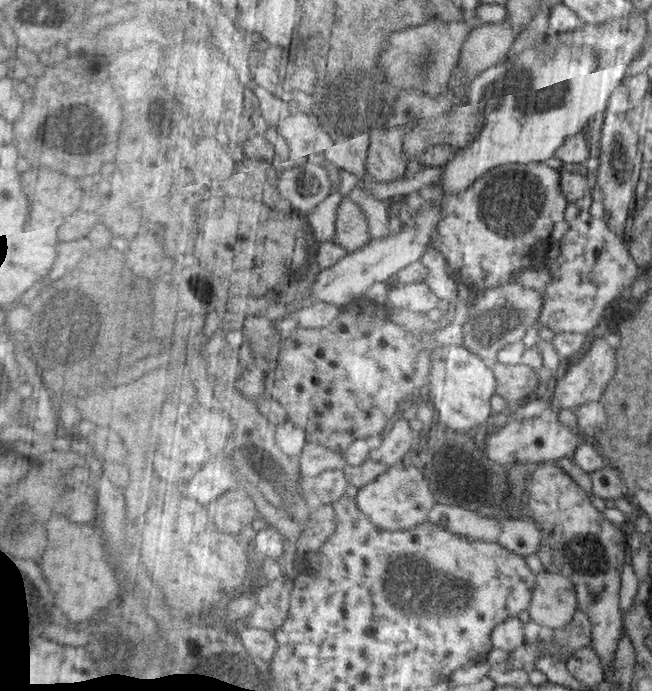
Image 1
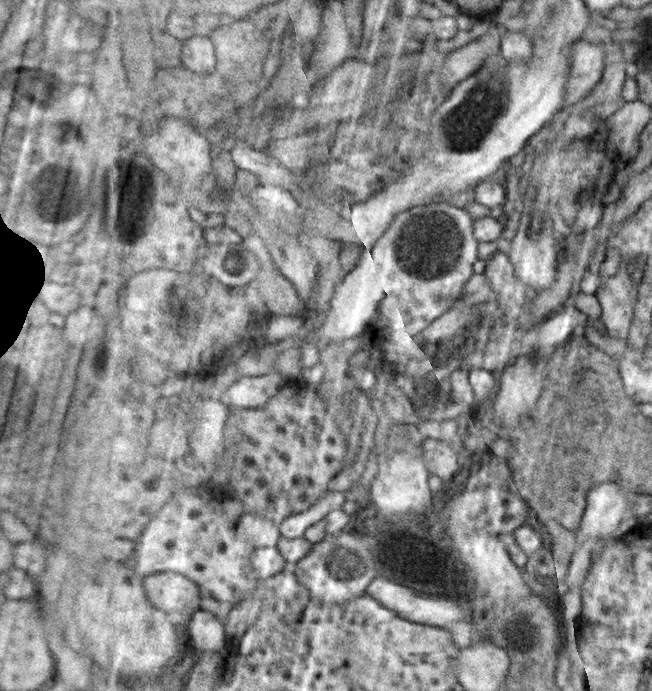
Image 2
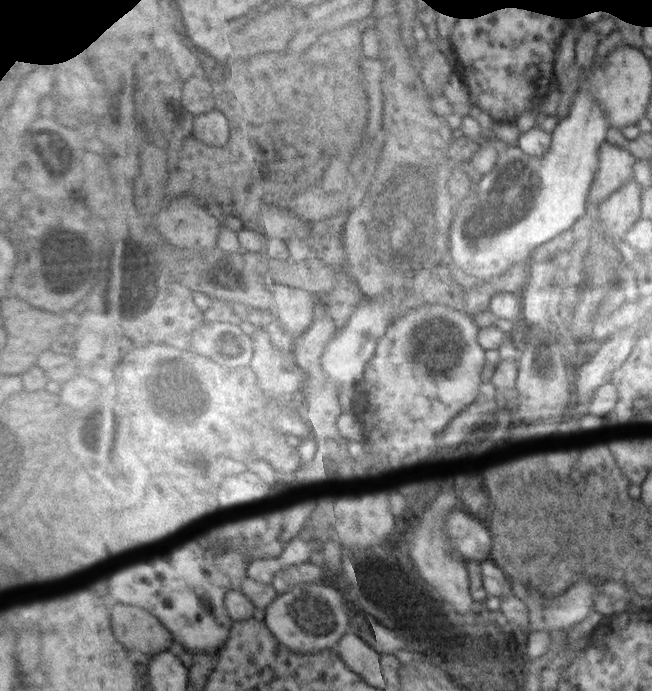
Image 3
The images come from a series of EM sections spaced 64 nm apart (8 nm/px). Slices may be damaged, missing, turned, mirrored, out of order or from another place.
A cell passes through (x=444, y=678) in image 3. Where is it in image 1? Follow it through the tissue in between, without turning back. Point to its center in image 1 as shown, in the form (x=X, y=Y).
(x=553, y=605)

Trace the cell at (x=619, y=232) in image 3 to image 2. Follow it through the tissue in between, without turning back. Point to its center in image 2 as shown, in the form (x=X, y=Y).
(x=611, y=89)

